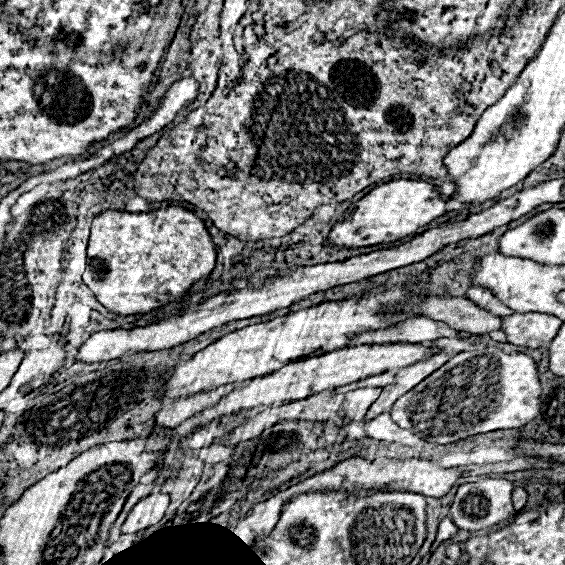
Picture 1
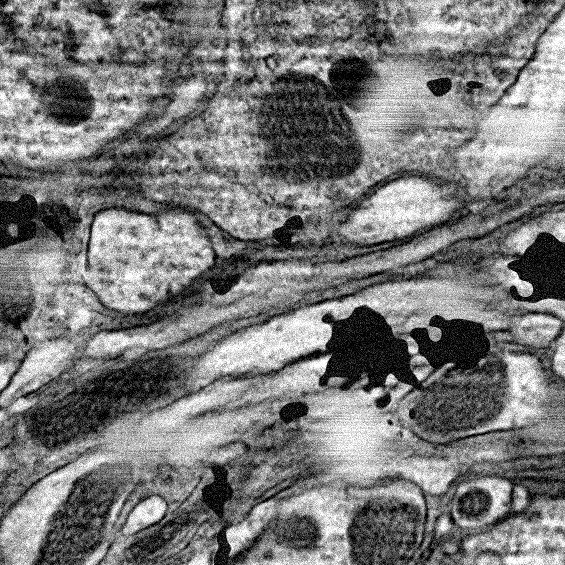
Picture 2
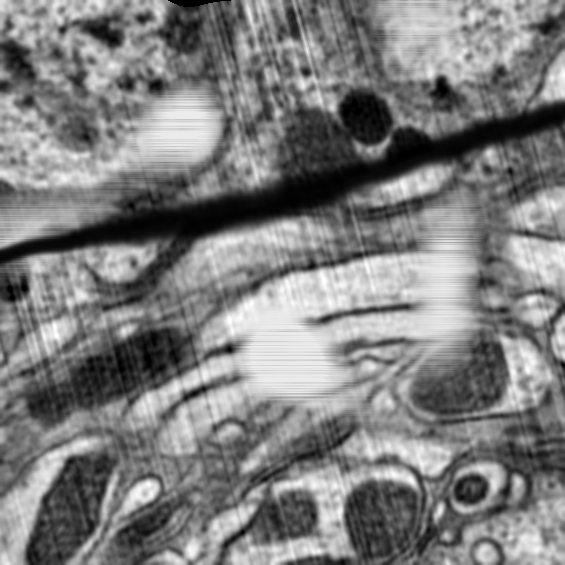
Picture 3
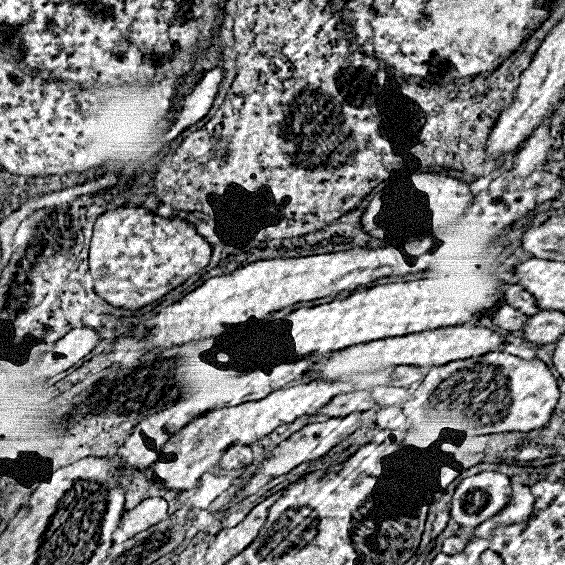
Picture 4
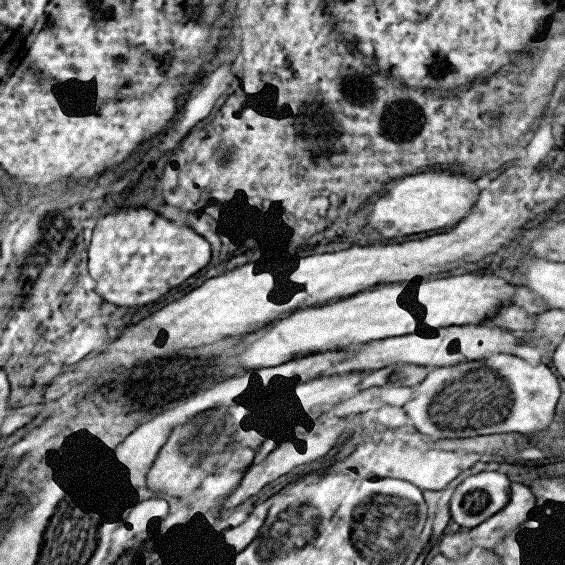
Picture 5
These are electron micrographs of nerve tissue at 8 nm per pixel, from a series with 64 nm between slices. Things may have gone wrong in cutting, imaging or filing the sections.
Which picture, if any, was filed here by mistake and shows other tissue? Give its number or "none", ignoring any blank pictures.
none

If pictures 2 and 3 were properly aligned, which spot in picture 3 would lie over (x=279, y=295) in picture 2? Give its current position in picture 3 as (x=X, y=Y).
(x=268, y=254)

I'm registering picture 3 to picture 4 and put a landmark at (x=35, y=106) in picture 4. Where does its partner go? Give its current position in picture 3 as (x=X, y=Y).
(x=41, y=131)

